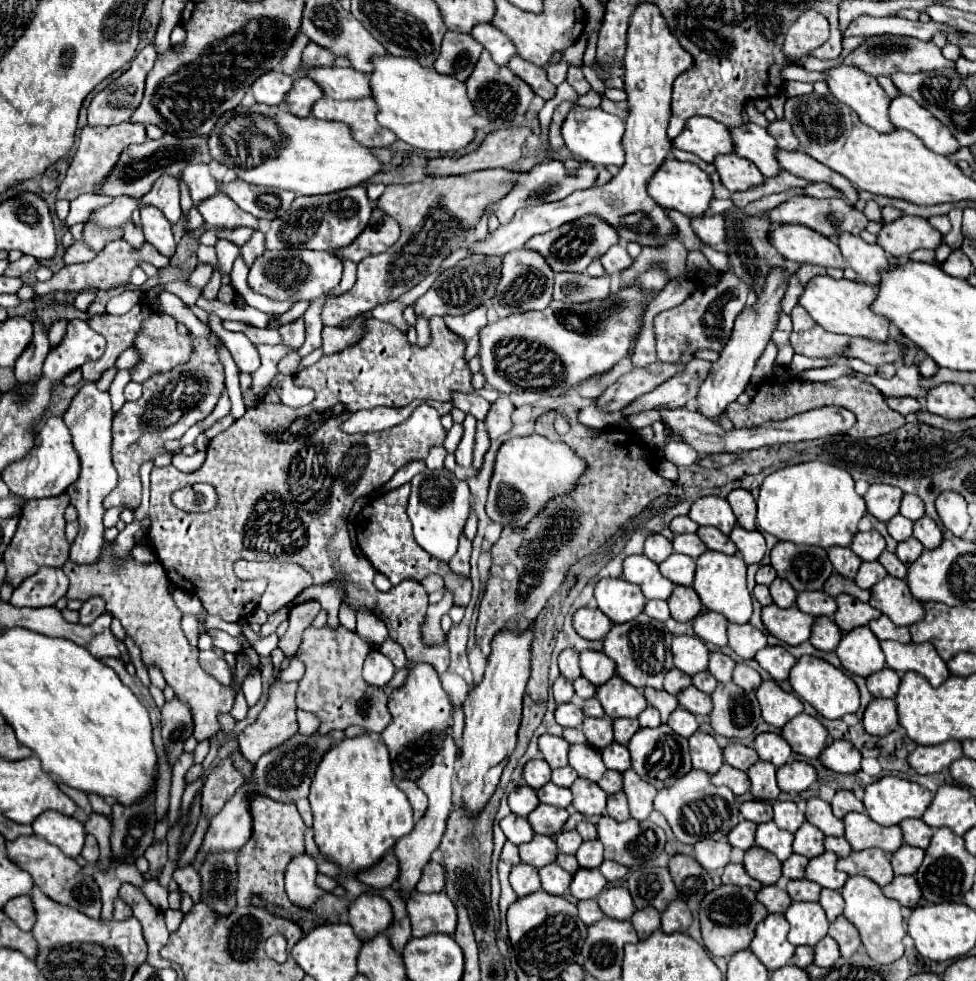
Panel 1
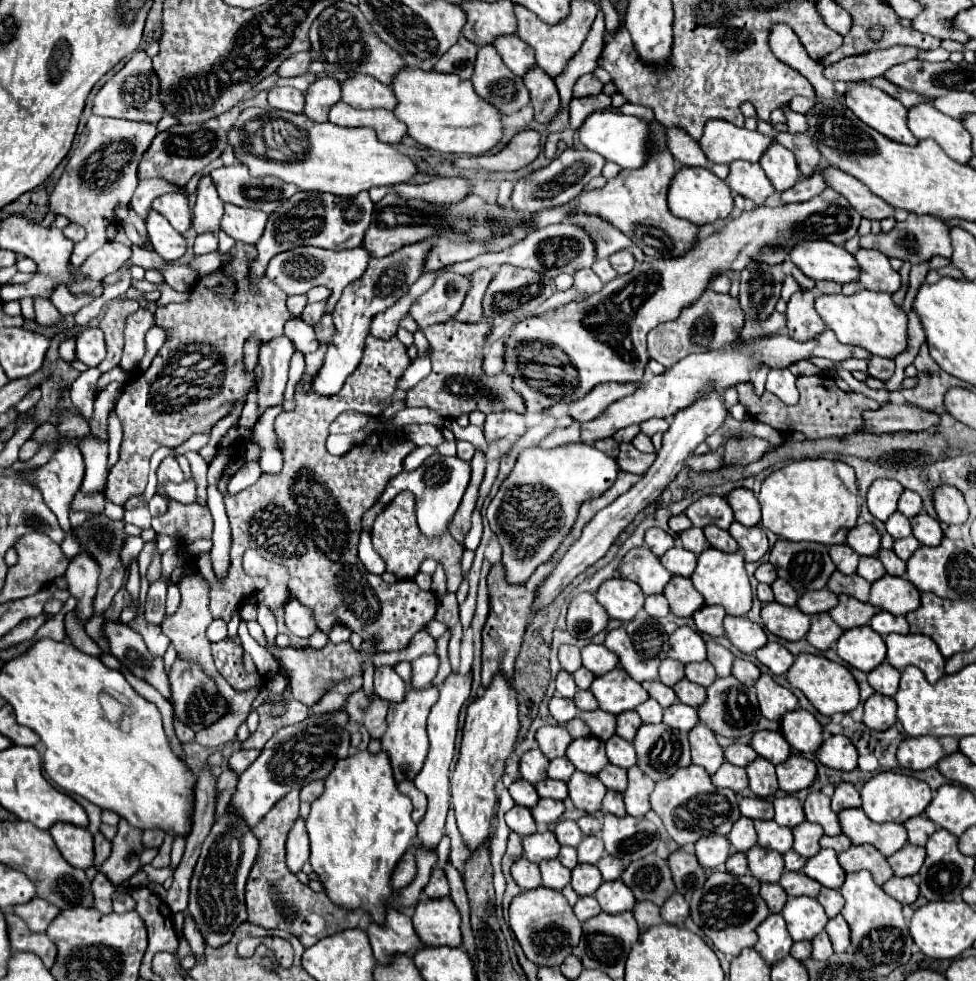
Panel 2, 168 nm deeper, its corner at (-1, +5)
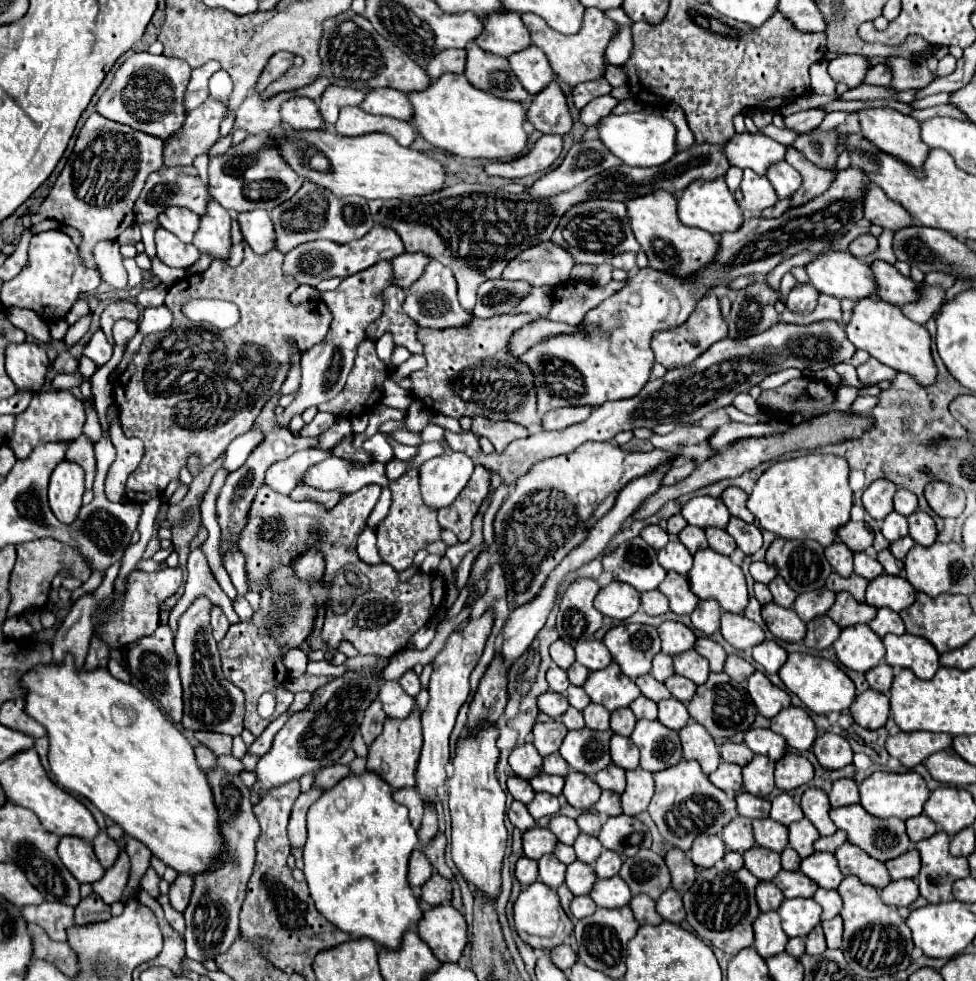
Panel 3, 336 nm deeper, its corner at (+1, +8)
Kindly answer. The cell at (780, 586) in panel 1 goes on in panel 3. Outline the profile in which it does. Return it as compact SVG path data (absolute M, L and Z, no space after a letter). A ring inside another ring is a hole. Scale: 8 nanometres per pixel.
M779 576L769 582L769 590L771 590L771 594L773 594L773 602L779 604L779 606L783 606L783 608L791 608L793 602L795 602L795 598L797 598L795 590L791 590L791 588L785 584L785 580L779 578Z

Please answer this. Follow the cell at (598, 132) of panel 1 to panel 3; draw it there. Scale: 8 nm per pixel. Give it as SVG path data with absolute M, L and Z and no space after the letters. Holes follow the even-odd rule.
M607 114L597 124L599 140L627 166L659 166L675 154L675 126L661 114Z

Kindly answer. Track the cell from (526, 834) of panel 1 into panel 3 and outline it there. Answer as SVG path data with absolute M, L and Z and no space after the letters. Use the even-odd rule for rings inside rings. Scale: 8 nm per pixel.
M513 802L511 808L509 808L509 812L507 812L507 816L509 816L511 824L513 824L515 828L519 828L521 832L531 830L531 828L535 826L533 816L527 812L527 806L525 806L523 802Z

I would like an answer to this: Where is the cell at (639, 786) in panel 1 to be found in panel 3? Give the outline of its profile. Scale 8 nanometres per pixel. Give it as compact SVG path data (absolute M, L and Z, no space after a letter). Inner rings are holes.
M643 768L629 770L627 772L627 788L621 794L623 814L637 816L639 812L643 812L649 806L651 796L653 796L653 774Z

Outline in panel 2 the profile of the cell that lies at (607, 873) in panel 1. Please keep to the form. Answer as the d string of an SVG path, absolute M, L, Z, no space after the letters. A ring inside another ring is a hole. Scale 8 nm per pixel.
M605 855L599 863L597 863L601 875L603 875L603 881L615 881L621 877L621 873L625 871L625 865L621 859L617 857L611 857L611 855Z

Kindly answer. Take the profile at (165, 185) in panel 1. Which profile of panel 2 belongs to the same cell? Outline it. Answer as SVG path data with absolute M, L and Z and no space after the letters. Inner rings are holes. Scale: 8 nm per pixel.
M163 195L153 201L153 209L161 213L179 233L185 233L191 227L191 209L185 195Z

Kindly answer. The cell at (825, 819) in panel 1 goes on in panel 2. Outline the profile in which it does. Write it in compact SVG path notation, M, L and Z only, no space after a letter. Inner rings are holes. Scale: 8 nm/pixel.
M811 791L805 799L805 817L811 823L817 823L825 829L825 835L837 835L841 833L839 829L839 819L837 813L831 811L831 799L823 795L821 791Z

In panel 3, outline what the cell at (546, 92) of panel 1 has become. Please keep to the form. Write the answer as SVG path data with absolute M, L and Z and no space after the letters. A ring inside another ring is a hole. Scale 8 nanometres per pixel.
M555 80L543 88L539 96L533 96L527 110L527 120L543 134L565 134L571 130L567 100Z

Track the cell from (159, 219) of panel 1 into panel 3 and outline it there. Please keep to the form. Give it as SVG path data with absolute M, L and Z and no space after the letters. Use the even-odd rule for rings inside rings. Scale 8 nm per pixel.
M159 226L155 230L155 244L157 258L171 268L189 268L199 260L199 250L193 244L183 244L177 236L171 236L171 232L165 232Z

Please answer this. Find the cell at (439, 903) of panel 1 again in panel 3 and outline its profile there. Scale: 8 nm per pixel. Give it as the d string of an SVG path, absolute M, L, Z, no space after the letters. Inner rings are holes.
M439 904L425 910L417 930L421 940L427 942L441 962L457 962L467 944L465 918L451 904Z

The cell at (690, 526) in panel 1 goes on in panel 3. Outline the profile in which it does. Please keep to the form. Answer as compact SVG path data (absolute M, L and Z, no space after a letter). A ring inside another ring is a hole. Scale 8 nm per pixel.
M675 514L667 520L667 532L669 534L679 534L683 528L687 526L687 520L681 516L681 514Z

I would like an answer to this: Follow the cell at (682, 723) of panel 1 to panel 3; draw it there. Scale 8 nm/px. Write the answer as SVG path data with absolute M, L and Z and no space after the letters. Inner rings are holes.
M667 698L659 702L659 722L671 730L681 730L689 722L689 712L683 702L675 698Z

